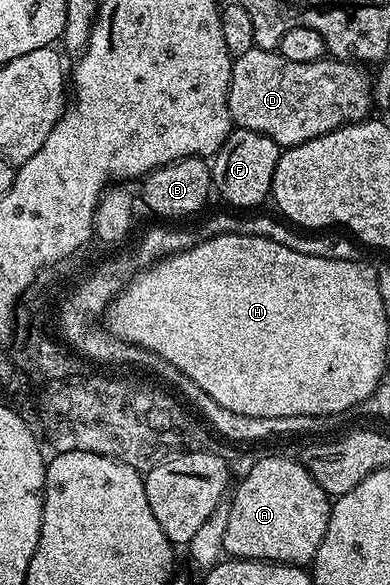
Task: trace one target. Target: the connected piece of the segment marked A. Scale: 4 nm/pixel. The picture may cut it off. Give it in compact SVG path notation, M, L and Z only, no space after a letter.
M262 456L236 488L237 484L228 500L231 509L224 533L225 555L235 560L313 565L316 550L324 542L324 530L328 530L332 497L312 478L305 463L290 456Z

